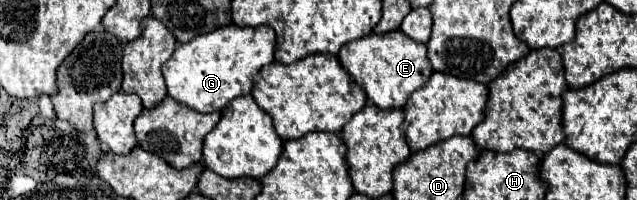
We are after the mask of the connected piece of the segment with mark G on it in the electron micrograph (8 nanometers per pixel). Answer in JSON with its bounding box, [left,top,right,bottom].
[163,24,275,114]

